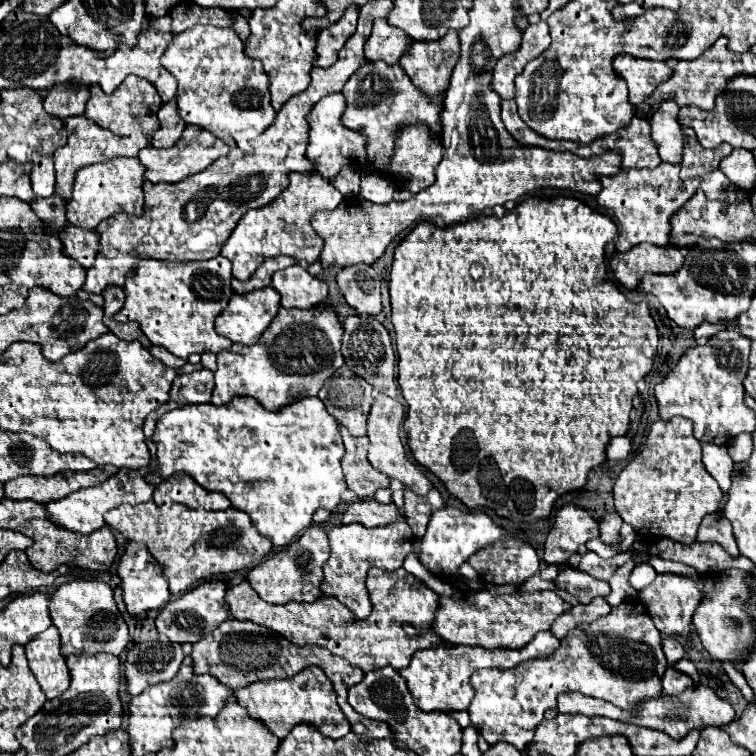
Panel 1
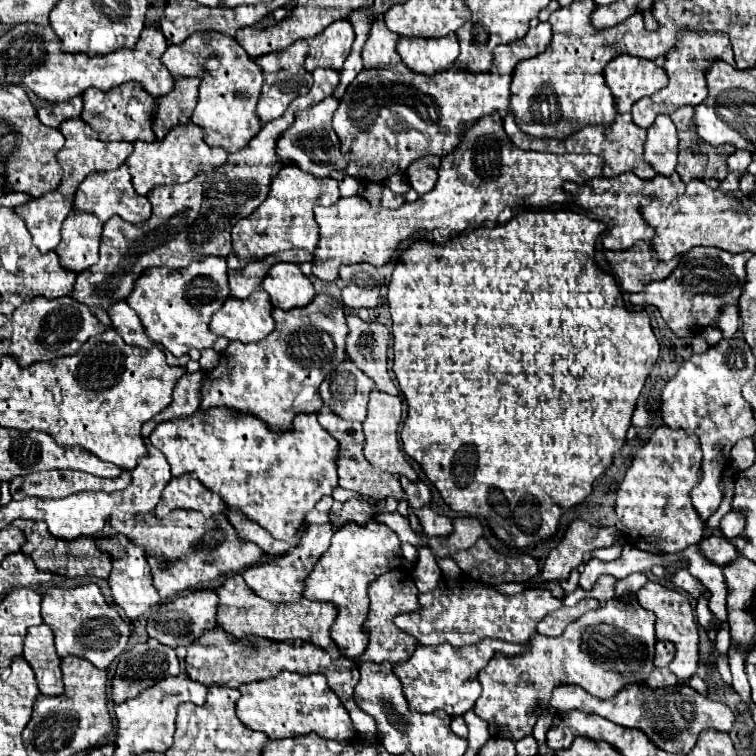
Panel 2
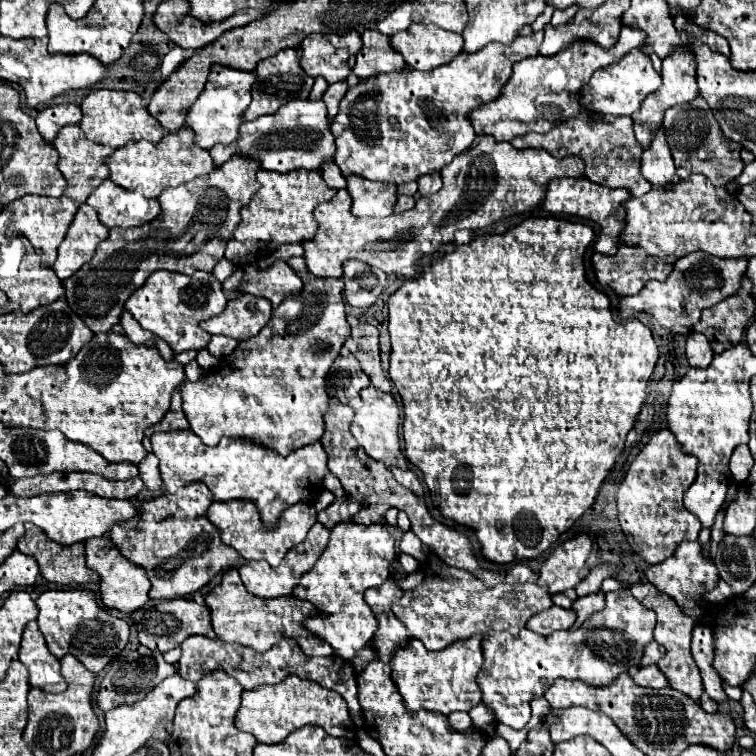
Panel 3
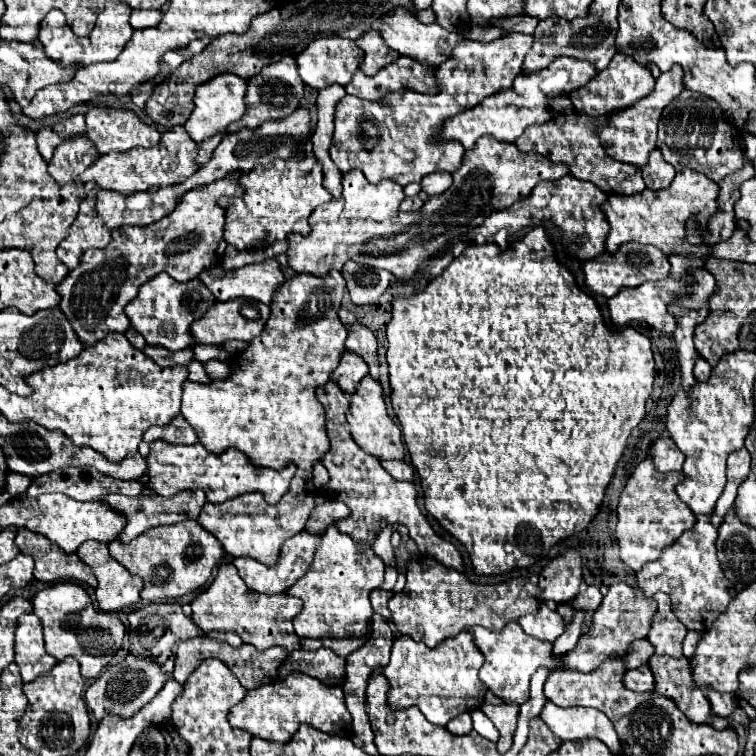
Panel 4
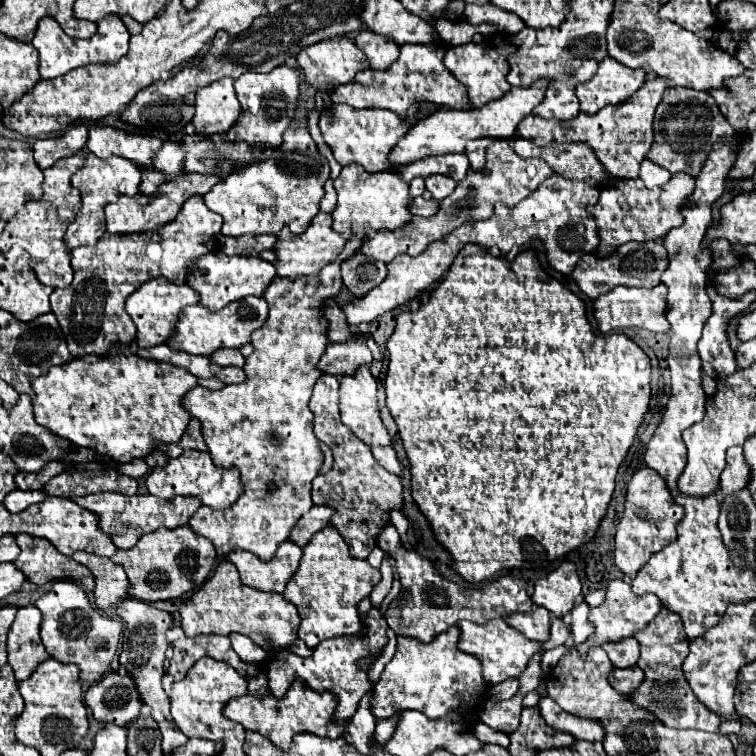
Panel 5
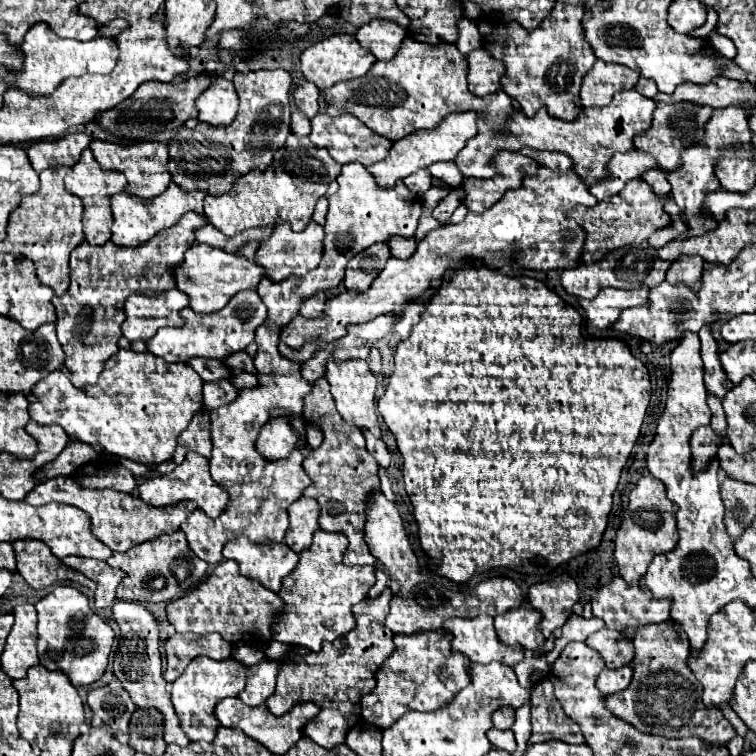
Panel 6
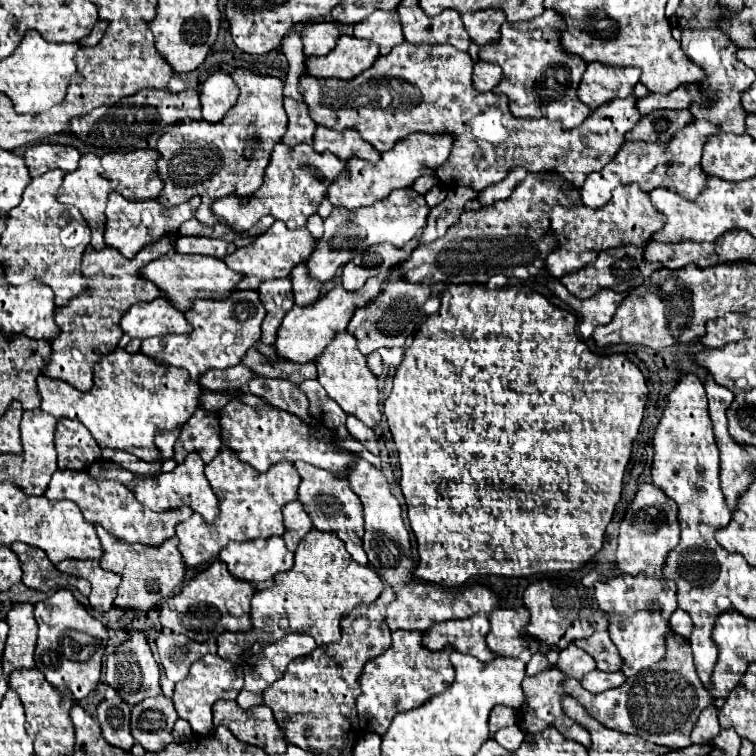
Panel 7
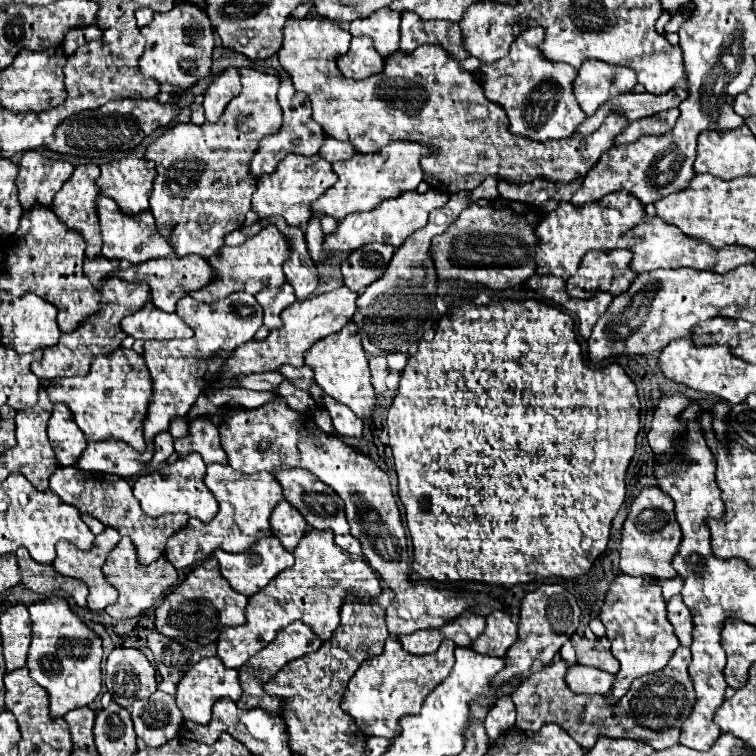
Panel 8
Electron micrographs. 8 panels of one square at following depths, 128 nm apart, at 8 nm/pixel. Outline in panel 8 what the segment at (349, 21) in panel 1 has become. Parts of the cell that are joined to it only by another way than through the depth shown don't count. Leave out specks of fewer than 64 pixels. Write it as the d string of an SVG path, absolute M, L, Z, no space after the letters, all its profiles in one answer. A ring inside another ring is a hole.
M360 36L352 38L350 50L338 58L338 68L346 78L364 80L384 70L384 58L374 50L374 44L368 36Z

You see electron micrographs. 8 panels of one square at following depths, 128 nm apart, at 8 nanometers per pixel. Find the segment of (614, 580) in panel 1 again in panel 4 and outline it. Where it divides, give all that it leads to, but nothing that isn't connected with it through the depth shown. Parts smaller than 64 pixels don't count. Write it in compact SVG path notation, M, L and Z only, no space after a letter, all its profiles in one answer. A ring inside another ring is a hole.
M576 612L576 616L574 616L574 620L572 620L572 624L570 626L566 626L566 630L564 630L564 634L554 642L554 652L556 652L556 656L562 656L564 652L570 652L574 646L576 646L576 642L578 642L578 638L580 638L580 626L582 626L582 612Z

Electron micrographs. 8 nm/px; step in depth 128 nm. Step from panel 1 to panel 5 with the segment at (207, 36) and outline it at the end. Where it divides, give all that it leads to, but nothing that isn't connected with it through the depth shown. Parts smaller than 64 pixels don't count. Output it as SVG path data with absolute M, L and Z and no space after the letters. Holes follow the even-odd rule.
M222 78L218 82L212 82L210 86L204 86L196 92L196 114L192 118L192 124L196 126L196 132L200 134L224 134L230 130L230 126L238 120L242 108L234 92L234 80L232 78Z

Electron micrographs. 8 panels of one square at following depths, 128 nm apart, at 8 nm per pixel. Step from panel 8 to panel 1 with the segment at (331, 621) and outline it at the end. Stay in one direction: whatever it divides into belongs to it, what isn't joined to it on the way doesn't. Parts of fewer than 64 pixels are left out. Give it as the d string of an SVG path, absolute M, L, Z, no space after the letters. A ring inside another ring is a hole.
M398 520L396 524L366 528L362 524L348 524L348 526L336 526L328 532L330 538L330 558L324 564L324 584L320 584L324 596L338 598L350 612L354 614L354 620L364 620L370 614L370 598L366 590L366 574L372 566L384 568L384 570L396 570L402 566L404 558L412 552L414 534L410 526L404 520Z

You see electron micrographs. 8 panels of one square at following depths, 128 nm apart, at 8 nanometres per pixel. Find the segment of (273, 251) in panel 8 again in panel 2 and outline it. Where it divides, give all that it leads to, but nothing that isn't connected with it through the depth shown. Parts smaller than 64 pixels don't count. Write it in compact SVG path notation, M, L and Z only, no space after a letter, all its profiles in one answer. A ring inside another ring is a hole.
M494 112L490 116L482 116L474 126L470 126L454 154L446 156L440 166L440 176L432 192L420 196L416 202L406 202L398 210L376 210L372 208L366 200L360 196L350 196L350 198L340 198L336 204L324 208L316 206L314 216L320 226L320 240L314 250L314 260L312 260L312 274L320 280L336 280L338 278L338 268L342 264L358 264L358 262L368 262L372 266L384 266L394 260L394 252L398 250L400 242L416 236L420 230L438 230L442 236L452 236L452 234L462 234L484 226L486 220L496 220L496 216L502 212L502 208L534 208L542 210L548 204L564 204L568 200L568 194L562 192L562 182L570 180L576 184L584 184L596 176L602 176L602 166L604 160L600 156L592 154L546 154L546 152L532 152L532 150L520 150L516 148L500 122L500 114Z

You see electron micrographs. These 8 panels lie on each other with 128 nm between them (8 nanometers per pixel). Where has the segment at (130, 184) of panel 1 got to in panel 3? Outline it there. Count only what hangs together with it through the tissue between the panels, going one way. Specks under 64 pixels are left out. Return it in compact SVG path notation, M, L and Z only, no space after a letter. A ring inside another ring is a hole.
M104 180L88 196L88 204L98 212L98 218L106 228L142 226L152 222L162 212L156 198L150 200L138 192L128 192L110 180Z

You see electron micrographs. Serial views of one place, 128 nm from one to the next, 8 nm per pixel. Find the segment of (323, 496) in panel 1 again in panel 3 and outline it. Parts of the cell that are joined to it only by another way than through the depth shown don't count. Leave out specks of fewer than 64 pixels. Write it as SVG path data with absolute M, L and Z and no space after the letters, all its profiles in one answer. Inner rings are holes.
M190 430L180 432L158 432L152 438L152 452L158 458L160 476L166 492L176 492L184 482L204 482L214 500L248 498L252 500L262 516L262 522L272 528L276 526L284 508L296 504L300 498L316 496L322 484L322 476L328 472L328 456L320 442L298 448L286 458L276 456L274 450L260 448L260 444L244 440L228 440L214 448L200 442Z

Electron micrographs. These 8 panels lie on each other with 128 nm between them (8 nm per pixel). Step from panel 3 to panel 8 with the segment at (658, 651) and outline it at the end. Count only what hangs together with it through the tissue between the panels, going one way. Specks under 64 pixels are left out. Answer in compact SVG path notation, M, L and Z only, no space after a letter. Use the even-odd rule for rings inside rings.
M580 638L580 642L574 642L574 650L576 650L578 664L594 666L594 668L600 668L610 674L618 672L618 662L612 656L610 644L606 638L598 638L598 640Z

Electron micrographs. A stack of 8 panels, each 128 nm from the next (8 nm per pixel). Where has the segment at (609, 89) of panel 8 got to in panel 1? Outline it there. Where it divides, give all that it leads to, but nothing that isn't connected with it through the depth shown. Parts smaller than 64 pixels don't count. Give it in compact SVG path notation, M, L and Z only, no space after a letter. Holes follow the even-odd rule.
M620 54L612 62L616 76L624 78L628 84L628 100L630 104L640 104L656 90L658 84L672 76L672 70L666 62L654 60L640 60L632 58L630 54Z

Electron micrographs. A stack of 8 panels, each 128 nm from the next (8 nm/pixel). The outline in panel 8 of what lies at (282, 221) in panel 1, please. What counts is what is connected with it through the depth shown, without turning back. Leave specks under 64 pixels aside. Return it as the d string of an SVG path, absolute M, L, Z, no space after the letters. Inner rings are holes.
M288 154L280 164L278 170L270 176L262 176L256 182L256 192L252 196L252 208L260 218L268 218L268 216L282 216L286 220L286 224L290 226L302 226L310 220L310 204L320 198L328 188L332 188L332 184L336 184L336 174L332 172L332 166L320 158L320 156L296 156L296 154Z

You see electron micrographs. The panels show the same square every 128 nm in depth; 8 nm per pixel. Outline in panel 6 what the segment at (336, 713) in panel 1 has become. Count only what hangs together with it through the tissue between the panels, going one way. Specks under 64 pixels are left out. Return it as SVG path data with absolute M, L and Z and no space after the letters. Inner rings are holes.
M224 698L216 710L216 720L222 724L222 726L232 726L232 728L238 728L238 730L244 730L246 736L250 736L252 740L260 742L262 746L266 746L270 752L274 754L284 754L288 752L288 748L292 748L300 738L302 738L302 728L306 726L306 722L310 722L316 714L318 714L318 706L316 704L296 704L288 714L284 716L274 716L266 710L266 706L246 706L240 698Z

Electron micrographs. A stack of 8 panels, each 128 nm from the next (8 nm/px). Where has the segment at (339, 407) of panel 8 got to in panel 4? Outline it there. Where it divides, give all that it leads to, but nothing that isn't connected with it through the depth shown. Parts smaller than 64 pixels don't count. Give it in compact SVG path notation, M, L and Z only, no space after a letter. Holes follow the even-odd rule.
M382 460L380 464L386 468L388 474L392 474L398 480L408 480L408 482L414 480L414 472L404 460Z

